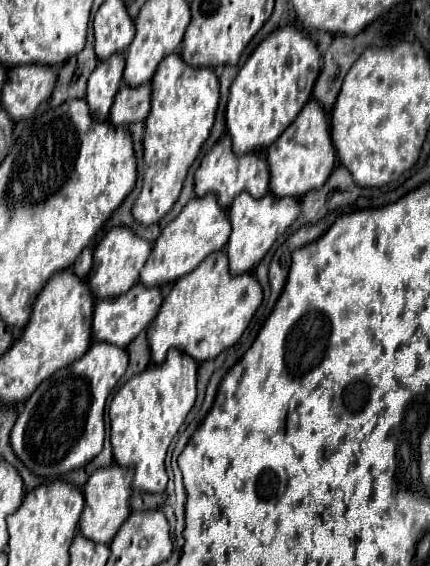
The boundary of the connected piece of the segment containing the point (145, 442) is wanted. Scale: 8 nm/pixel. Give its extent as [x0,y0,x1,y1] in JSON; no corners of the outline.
[109,349,197,493]

